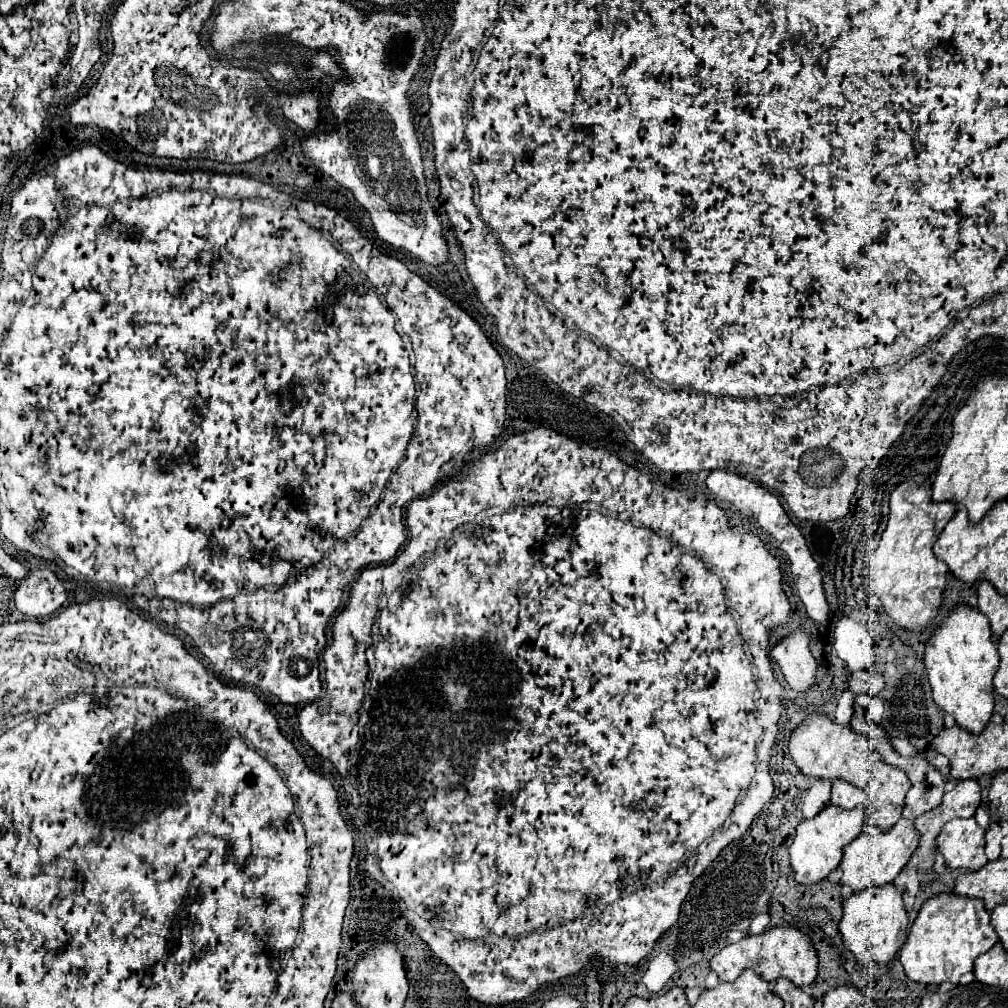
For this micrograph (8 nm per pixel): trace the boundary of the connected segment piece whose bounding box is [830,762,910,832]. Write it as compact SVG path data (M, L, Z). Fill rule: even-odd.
M884 762L874 764L874 776L868 784L866 790L854 788L852 784L846 784L842 780L832 782L832 798L830 802L842 810L852 810L856 806L864 806L866 812L866 824L878 828L880 832L888 832L900 818L902 818L902 808L904 808L904 796L910 790L910 780L904 776L902 770L888 766Z

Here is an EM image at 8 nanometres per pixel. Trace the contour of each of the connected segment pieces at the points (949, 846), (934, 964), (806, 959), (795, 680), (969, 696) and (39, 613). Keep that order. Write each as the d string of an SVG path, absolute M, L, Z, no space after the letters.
M974 818L950 820L938 836L938 852L950 868L980 870L988 862L984 856L984 834Z
M940 894L936 898L930 898L918 912L914 924L910 926L908 940L900 950L900 964L904 966L906 976L912 982L922 982L922 984L942 984L942 982L952 982L956 984L958 978L966 972L972 970L974 960L988 952L994 944L998 942L998 936L994 928L990 926L990 914L984 908L982 900L978 898L966 898L966 896L956 896L956 894Z
M778 926L778 928L766 930L760 936L746 936L740 942L728 944L710 960L710 968L712 968L712 972L716 972L720 976L722 982L732 982L742 974L742 970L750 968L766 982L774 982L778 978L788 978L798 988L806 988L810 984L814 984L814 980L816 980L818 958L816 958L816 950L810 944L806 934L802 934L796 928Z
M798 630L770 650L770 658L778 666L784 682L796 692L806 692L814 686L816 662L808 650L808 642L810 636Z
M966 604L956 606L956 610L948 616L948 620L936 628L936 632L930 636L930 640L926 642L926 654L924 654L924 664L928 670L928 678L930 678L930 686L932 686L932 698L934 702L950 716L954 716L956 724L972 734L980 734L986 724L990 722L990 716L994 712L994 686L992 686L992 678L996 674L998 668L998 650L996 650L996 642L992 640L992 632L990 632L990 622L984 614L980 614L974 608L968 608Z
M36 570L20 582L14 600L24 616L48 618L66 602L66 590L54 572Z

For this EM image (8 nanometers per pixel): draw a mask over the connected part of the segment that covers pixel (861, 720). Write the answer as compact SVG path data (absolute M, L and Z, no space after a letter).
M854 704L854 716L852 716L852 730L854 732L858 732L858 734L864 734L864 732L868 732L868 722L866 722L866 716L864 716L864 708L862 706L858 706L858 704Z

